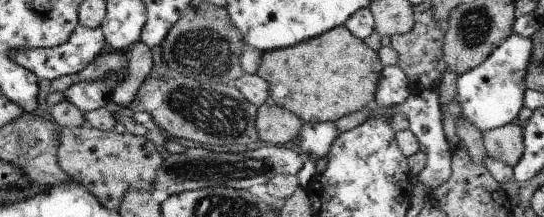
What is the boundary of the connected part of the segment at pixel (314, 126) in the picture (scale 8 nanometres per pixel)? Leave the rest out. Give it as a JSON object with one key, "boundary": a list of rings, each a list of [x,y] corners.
{"boundary":[[[336,120],[322,123],[303,123],[296,133],[297,150],[312,159],[312,163],[326,157],[332,141],[338,137]]]}

